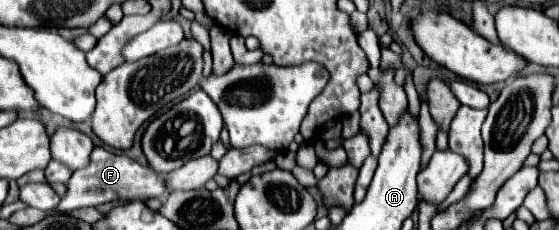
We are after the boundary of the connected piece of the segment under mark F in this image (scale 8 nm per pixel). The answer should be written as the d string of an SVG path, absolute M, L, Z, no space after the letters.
M96 147L90 155L90 163L84 169L74 171L70 181L66 183L66 193L60 199L56 211L74 211L84 207L98 207L108 201L120 201L120 199L148 199L148 197L162 197L166 193L164 189L164 177L156 171L132 161L126 155L112 155L102 147Z

